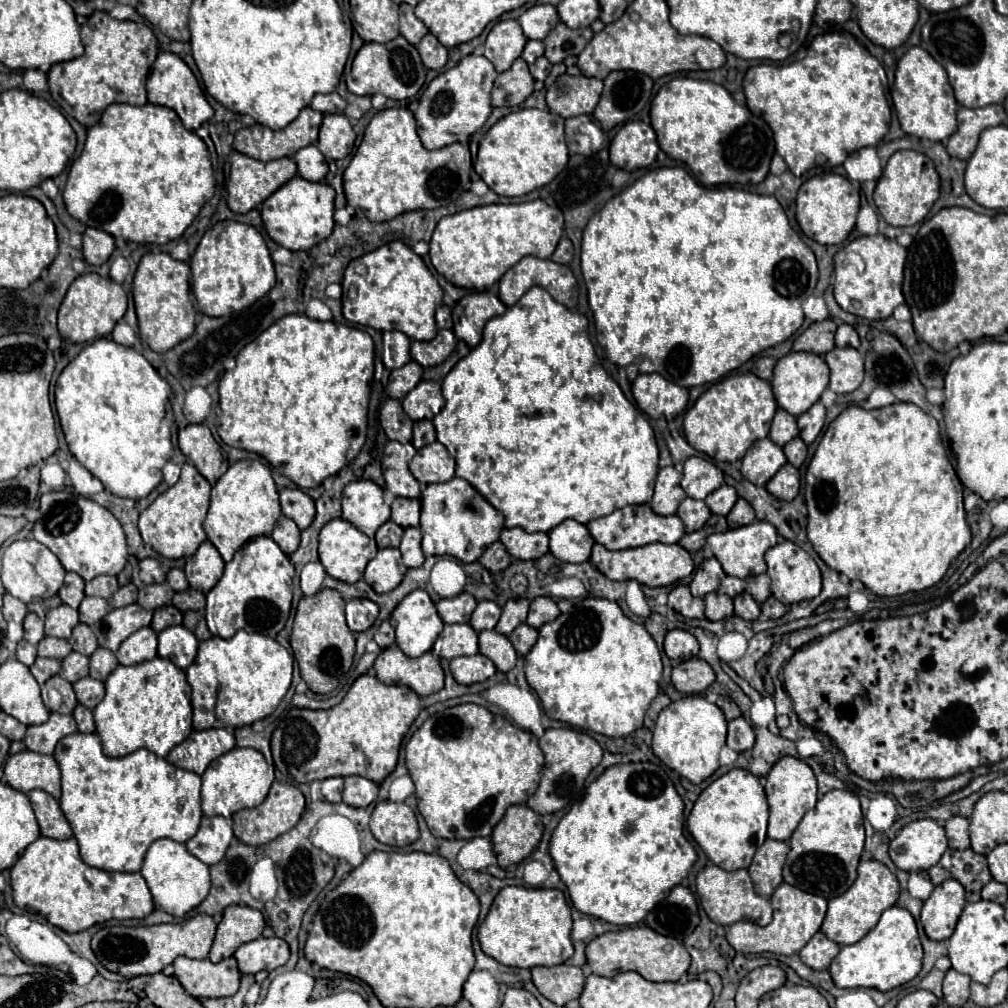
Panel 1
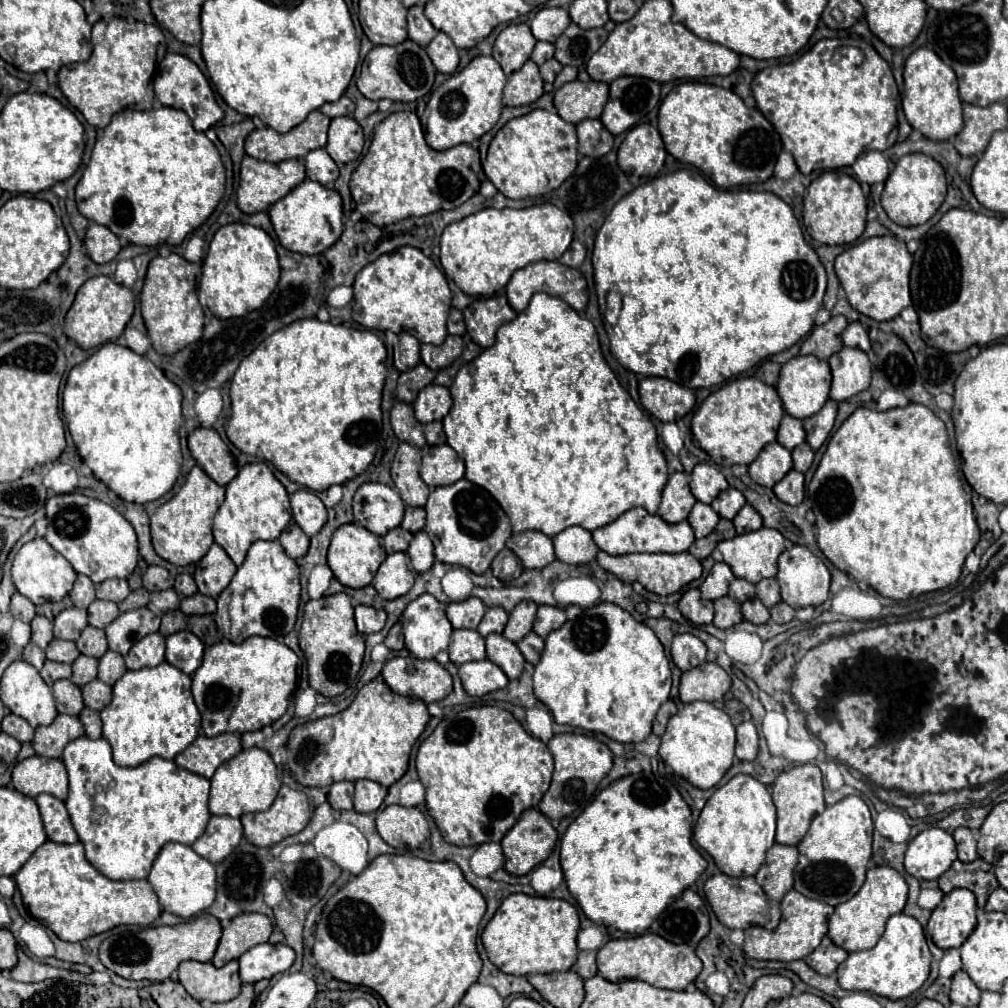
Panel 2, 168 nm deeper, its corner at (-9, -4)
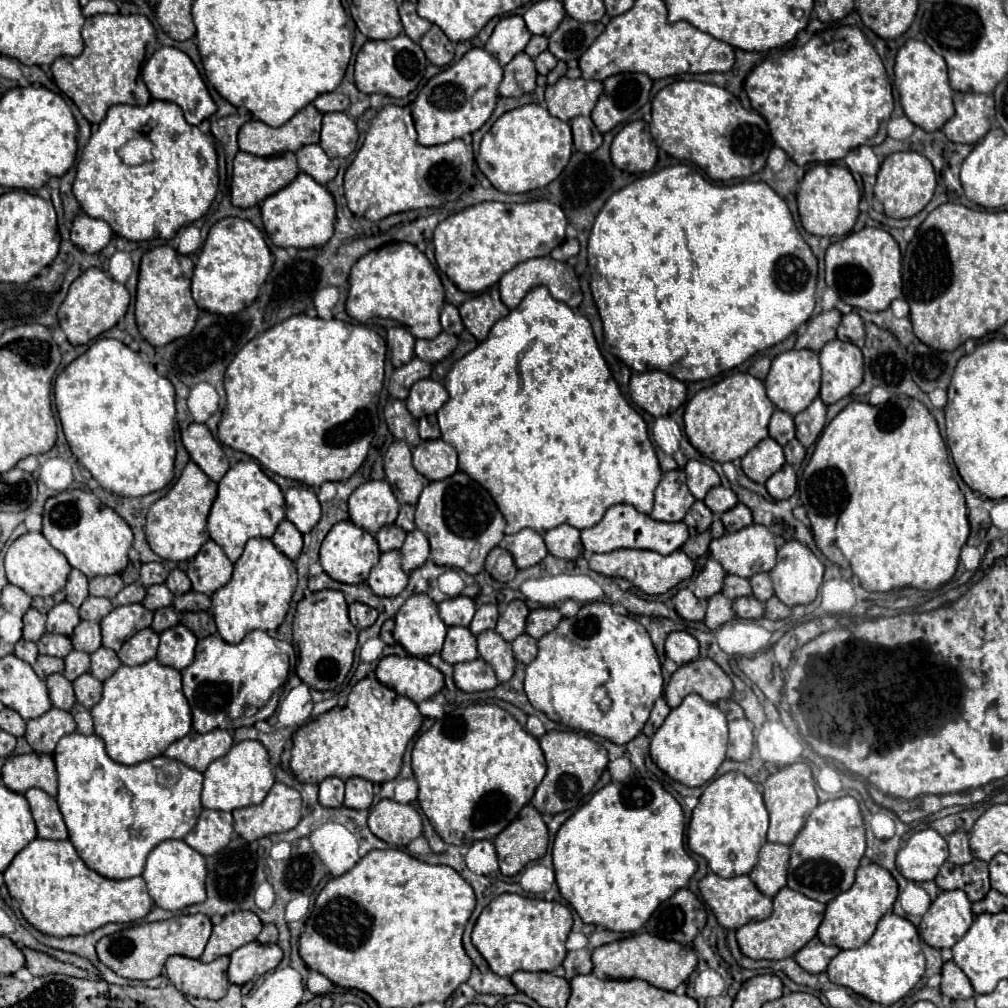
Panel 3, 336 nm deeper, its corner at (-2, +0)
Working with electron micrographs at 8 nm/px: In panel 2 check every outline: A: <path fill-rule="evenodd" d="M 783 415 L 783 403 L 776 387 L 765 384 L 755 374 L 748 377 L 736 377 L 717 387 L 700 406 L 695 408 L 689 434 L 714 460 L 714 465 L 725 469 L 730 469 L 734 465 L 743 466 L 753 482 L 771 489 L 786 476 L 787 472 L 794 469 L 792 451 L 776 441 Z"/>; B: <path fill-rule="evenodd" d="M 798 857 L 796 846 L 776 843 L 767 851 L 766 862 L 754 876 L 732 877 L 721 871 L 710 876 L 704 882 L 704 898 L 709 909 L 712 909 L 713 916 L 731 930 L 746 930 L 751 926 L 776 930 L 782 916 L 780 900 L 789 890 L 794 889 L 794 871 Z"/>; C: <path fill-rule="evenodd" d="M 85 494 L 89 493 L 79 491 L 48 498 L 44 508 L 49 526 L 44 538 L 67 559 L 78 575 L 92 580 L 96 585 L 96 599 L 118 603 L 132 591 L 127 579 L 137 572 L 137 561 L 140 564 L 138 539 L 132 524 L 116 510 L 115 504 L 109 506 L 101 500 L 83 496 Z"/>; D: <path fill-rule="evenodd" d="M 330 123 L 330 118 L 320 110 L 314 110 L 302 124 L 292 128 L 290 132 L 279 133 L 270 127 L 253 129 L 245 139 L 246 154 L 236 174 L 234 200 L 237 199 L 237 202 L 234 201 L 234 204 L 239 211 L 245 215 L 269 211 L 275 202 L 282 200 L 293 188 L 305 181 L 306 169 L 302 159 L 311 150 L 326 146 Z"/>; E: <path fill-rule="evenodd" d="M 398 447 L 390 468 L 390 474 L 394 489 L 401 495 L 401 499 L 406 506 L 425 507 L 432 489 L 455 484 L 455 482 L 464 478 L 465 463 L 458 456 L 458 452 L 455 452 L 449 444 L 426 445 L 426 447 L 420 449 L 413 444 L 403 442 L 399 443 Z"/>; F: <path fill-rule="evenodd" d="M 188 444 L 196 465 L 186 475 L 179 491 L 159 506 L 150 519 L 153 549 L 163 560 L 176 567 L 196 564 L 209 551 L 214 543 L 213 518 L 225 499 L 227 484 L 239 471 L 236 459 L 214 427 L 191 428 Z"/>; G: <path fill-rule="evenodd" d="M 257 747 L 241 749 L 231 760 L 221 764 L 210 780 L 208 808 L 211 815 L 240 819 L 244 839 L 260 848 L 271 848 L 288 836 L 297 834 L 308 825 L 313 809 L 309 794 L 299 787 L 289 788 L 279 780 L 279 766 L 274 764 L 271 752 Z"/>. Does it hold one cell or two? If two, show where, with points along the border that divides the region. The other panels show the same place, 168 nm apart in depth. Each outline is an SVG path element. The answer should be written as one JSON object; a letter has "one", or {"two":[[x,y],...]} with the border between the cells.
{"A":{"two":[[775,441],[768,443],[746,468]]},"B":{"two":[[753,877],[768,897],[779,902]]},"C":{"two":[[126,579],[109,578],[96,585]]},"D":{"two":[[246,154],[256,159],[273,163],[289,158],[301,159]]},"E":{"two":[[422,449],[419,474],[431,489]]},"F":{"two":[[196,465],[214,481],[225,487]]},"G":{"two":[[284,783],[280,786],[273,801],[266,809],[245,813],[239,818]]}}

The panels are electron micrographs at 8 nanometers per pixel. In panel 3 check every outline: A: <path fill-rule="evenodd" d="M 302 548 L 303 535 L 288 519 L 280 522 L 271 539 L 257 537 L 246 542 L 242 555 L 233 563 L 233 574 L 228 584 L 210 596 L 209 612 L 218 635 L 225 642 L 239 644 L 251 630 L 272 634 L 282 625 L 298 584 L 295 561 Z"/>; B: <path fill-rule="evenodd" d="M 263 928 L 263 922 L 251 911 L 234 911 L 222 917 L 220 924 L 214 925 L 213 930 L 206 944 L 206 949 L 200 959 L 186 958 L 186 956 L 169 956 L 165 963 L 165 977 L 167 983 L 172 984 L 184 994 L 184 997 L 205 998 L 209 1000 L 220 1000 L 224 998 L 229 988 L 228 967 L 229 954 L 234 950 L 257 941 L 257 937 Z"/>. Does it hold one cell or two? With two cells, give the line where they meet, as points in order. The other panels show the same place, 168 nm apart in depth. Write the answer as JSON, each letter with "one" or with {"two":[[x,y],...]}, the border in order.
{"A":{"two":[[271,539],[277,549],[294,561]]},"B":{"two":[[228,955],[219,955],[209,962],[198,959]]}}

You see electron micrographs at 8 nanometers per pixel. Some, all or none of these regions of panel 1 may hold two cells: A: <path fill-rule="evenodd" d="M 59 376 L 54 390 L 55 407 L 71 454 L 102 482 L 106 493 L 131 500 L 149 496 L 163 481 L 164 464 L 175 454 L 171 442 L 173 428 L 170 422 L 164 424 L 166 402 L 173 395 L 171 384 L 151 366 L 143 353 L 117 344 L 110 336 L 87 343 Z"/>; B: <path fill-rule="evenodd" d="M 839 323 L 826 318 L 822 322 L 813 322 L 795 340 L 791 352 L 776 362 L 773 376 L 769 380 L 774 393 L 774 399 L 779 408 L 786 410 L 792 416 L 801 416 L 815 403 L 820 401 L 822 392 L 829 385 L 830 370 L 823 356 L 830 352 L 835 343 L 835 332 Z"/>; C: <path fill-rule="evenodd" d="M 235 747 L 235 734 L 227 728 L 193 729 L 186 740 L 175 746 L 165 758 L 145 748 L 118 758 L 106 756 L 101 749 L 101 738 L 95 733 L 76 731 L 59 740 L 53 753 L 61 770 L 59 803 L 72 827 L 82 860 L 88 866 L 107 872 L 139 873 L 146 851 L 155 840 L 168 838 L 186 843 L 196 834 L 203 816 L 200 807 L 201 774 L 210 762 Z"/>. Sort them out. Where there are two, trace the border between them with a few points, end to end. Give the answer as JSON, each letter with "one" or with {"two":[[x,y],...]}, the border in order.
{"A":"one","B":{"two":[[792,351],[812,351],[822,356]]},"C":{"two":[[164,758],[174,765],[189,769],[200,775]]}}

